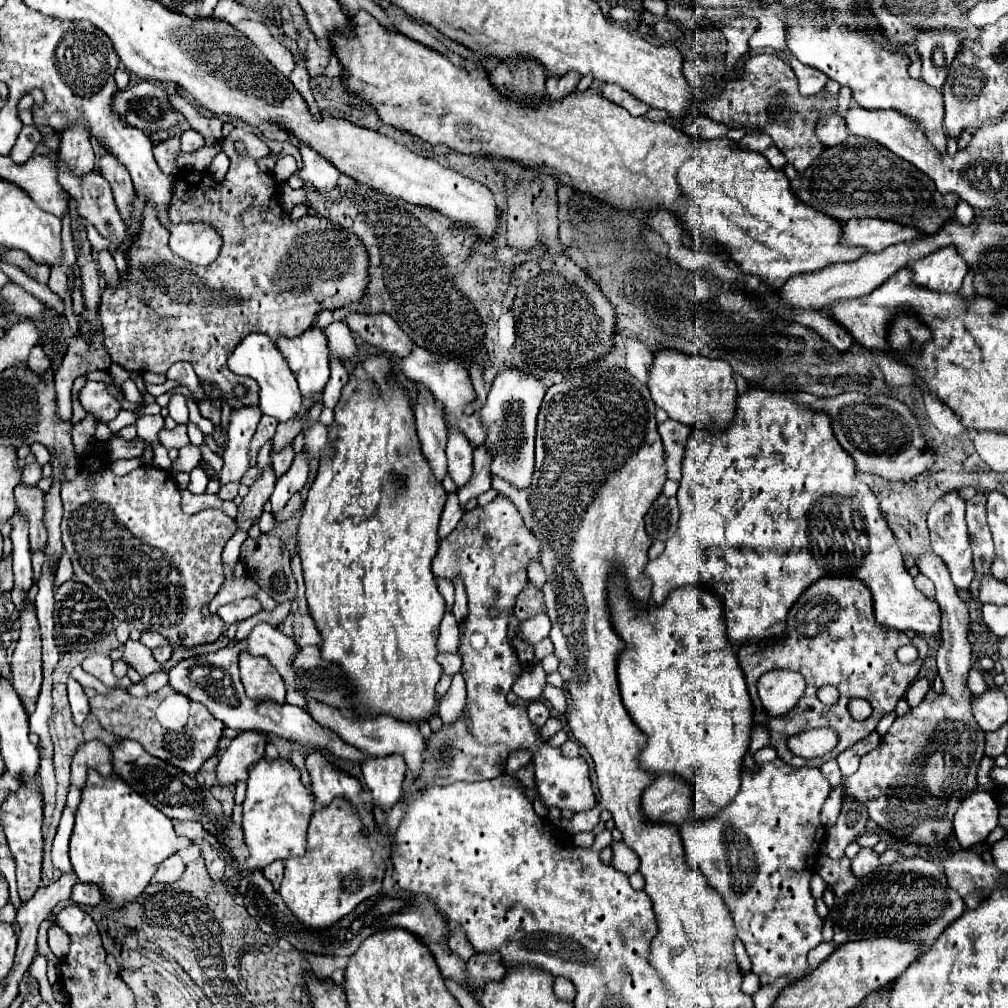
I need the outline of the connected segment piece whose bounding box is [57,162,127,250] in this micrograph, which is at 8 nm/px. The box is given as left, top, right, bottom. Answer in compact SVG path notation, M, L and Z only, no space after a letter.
M61 162L57 164L57 168L59 168L59 182L61 182L61 186L69 192L69 196L73 196L77 200L77 214L83 216L89 224L93 224L97 228L97 232L103 238L107 238L115 250L121 250L123 248L123 242L127 238L127 226L121 220L121 216L117 214L117 208L115 208L115 202L113 202L113 194L111 194L109 182L99 172L87 174L83 178L75 178Z

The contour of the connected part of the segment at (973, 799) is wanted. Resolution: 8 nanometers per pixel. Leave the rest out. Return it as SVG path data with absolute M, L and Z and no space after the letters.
M977 790L969 794L961 802L953 818L955 838L965 850L985 842L985 838L997 824L999 824L999 806L987 790Z

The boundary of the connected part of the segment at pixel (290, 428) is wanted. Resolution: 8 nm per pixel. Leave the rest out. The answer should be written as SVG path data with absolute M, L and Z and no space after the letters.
M297 418L289 422L279 422L277 432L273 436L273 450L283 450L285 446L289 446L299 432L301 432L301 422Z

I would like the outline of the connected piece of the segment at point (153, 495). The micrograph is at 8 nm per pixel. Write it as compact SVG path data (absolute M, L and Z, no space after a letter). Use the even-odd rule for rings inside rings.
M89 448L79 462L81 476L61 486L61 532L75 578L97 592L117 620L135 626L139 632L159 632L169 638L173 646L215 642L223 634L225 622L217 614L203 616L201 604L211 602L225 580L221 550L237 530L235 520L217 508L207 508L193 516L185 514L181 510L181 490L175 478L157 466L141 466L119 478L105 468L103 460L97 460L97 448ZM85 476L93 476L95 484L87 486Z

